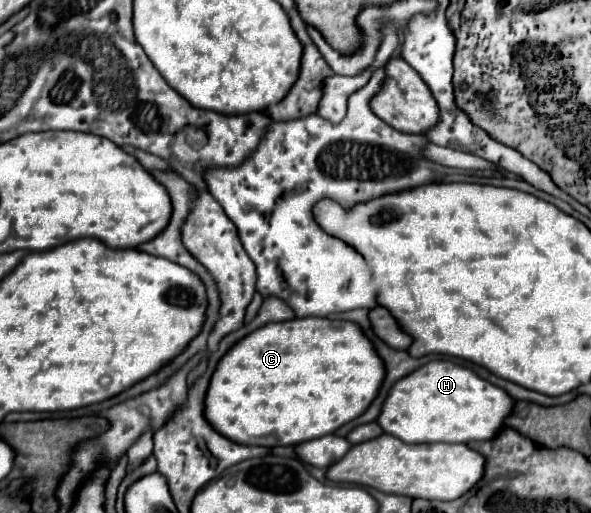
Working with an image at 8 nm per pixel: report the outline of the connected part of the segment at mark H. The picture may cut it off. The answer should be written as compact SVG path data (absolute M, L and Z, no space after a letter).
M433 360L391 388L377 422L387 434L407 444L469 444L497 436L513 406L515 400L503 388L481 380L473 370L447 360Z

